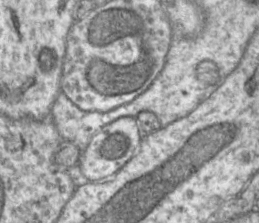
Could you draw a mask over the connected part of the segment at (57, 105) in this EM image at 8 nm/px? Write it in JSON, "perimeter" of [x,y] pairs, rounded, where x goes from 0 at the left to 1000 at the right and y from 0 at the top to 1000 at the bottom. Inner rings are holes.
{"perimeter":[[[232,408],[201,475],[197,534],[239,628],[278,637],[320,682],[390,574],[486,520],[483,498],[498,493],[471,493],[467,475],[405,502],[324,498]]]}

